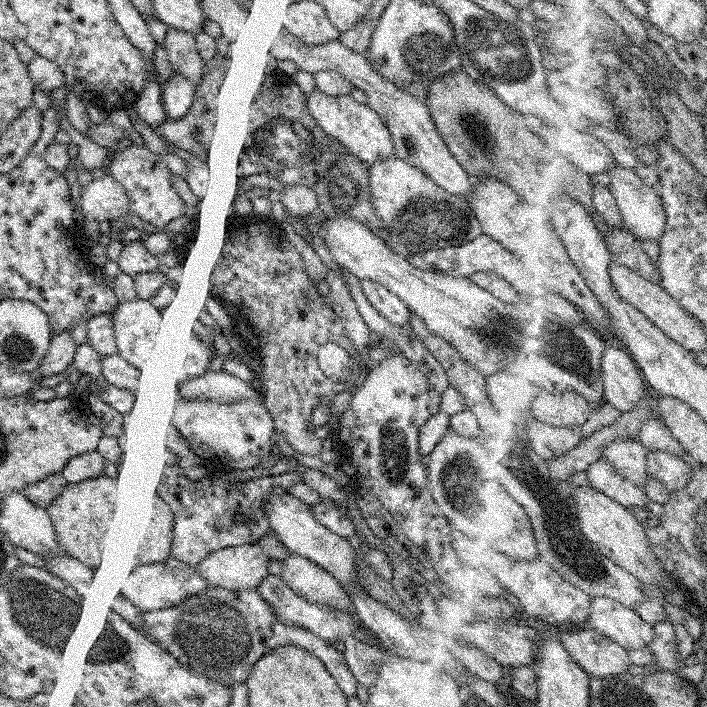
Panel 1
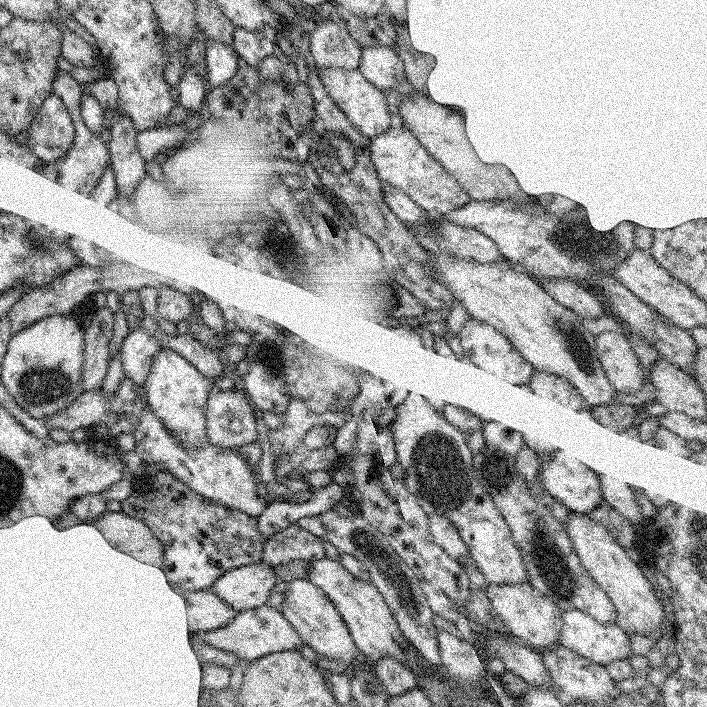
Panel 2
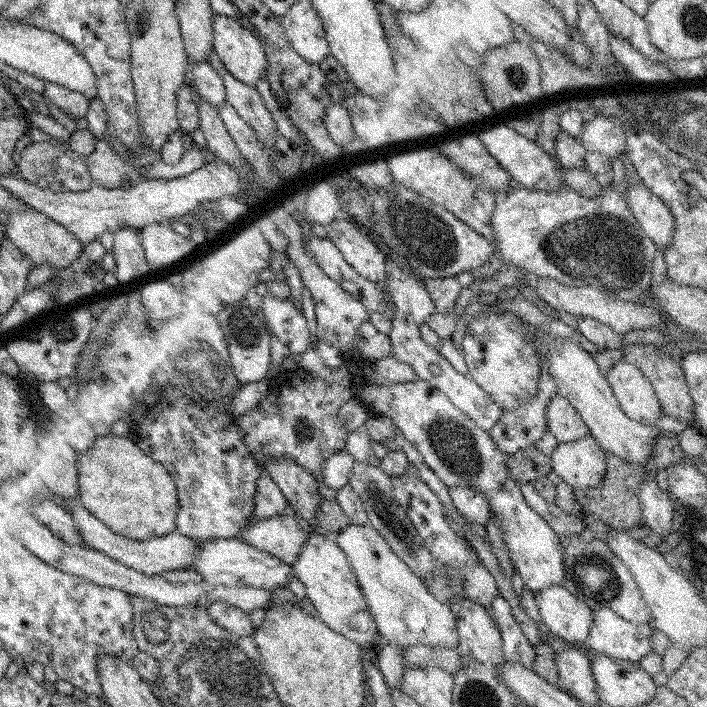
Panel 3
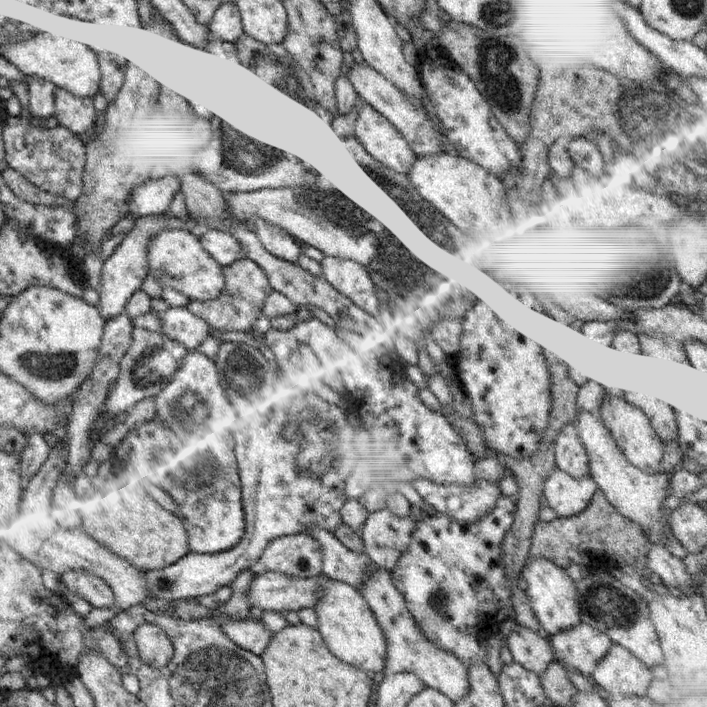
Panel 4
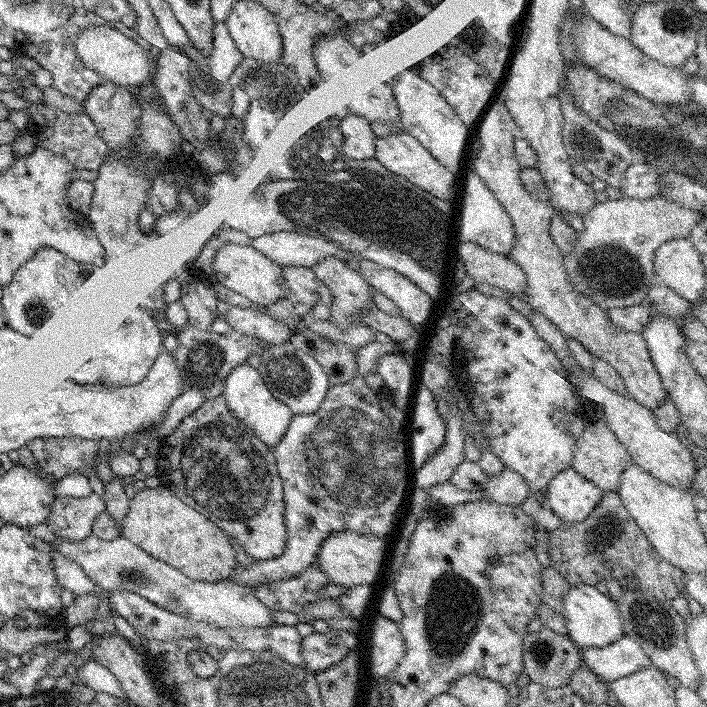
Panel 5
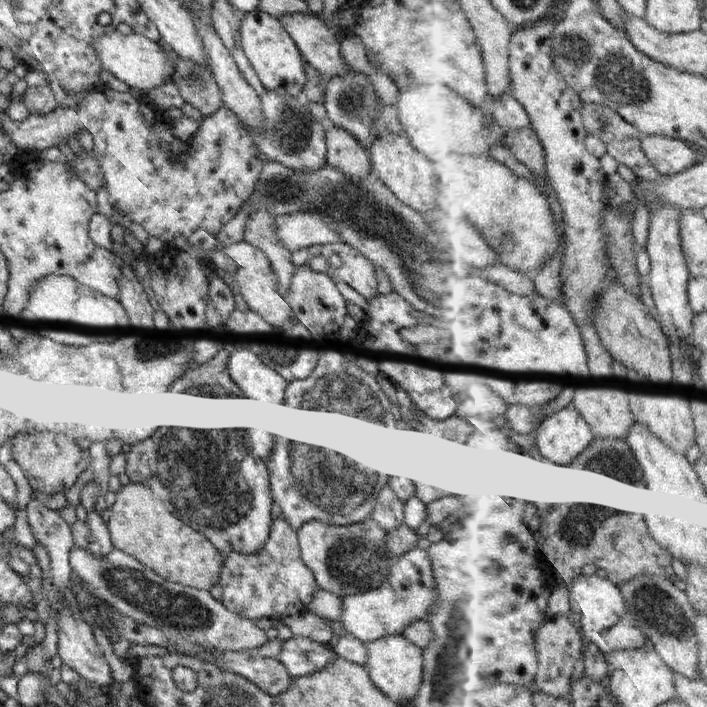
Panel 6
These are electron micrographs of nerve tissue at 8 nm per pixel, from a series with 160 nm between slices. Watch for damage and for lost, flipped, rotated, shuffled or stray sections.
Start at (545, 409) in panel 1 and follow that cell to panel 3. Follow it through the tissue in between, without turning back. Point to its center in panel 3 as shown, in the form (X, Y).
(565, 423)

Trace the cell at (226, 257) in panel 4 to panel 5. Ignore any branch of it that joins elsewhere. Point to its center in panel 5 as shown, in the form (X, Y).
(286, 249)

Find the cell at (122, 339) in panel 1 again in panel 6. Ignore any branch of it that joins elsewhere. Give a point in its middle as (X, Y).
(265, 388)

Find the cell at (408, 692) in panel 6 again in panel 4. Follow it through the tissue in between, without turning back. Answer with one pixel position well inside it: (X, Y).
(351, 632)

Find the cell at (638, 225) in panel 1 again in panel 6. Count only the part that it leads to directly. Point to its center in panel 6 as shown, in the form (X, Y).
(704, 256)

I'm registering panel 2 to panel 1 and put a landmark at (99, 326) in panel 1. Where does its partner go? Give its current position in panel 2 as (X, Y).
(111, 358)

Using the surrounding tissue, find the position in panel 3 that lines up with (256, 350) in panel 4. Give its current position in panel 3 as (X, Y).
(267, 311)

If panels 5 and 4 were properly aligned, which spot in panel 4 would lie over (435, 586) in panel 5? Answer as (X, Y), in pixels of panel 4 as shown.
(431, 584)

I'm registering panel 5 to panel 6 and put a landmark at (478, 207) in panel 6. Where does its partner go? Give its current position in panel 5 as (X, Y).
(470, 218)

